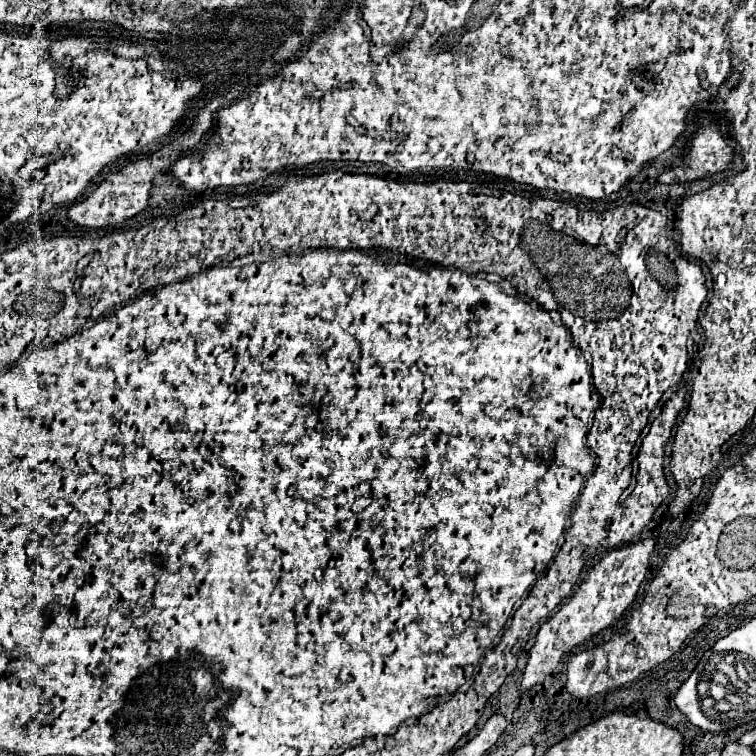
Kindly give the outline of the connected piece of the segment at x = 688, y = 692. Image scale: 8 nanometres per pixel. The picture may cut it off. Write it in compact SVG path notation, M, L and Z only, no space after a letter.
M693 671L689 675L689 679L675 693L675 705L677 705L677 709L695 727L699 727L703 731L709 731L713 735L719 735L723 731L731 731L731 729L739 727L739 723L711 723L711 719L707 719L707 715L703 715L703 711L699 711L699 695L695 695L695 687L699 687L699 671Z

